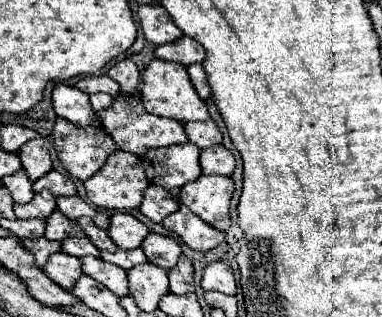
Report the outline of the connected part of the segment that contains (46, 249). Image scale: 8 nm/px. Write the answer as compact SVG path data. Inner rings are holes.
M39 237L39 239L27 239L27 241L21 241L29 251L35 253L35 265L37 267L43 267L47 263L47 257L55 251L61 249L61 243L59 241L49 241L45 237Z

